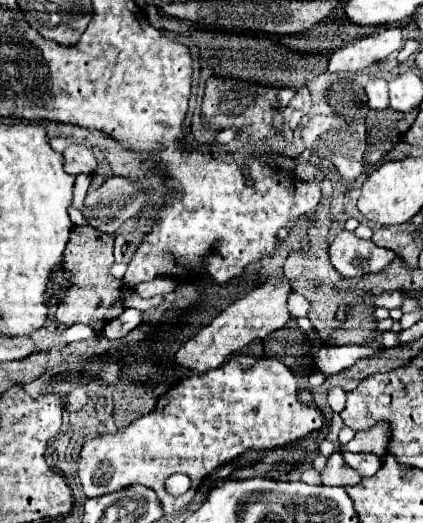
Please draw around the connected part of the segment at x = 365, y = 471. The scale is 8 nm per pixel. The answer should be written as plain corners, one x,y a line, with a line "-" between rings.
342,451
342,457
344,457
346,465
356,469
362,477
372,477
380,469
380,459
376,455
370,455
370,453

